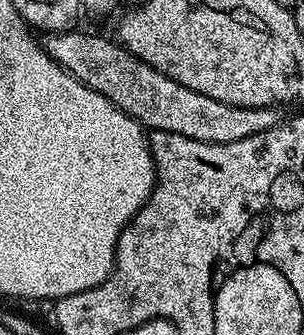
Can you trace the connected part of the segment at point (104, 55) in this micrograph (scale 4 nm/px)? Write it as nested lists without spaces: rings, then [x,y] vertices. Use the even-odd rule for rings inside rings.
[[[78,29],[47,33],[44,38],[46,53],[73,78],[100,92],[100,96],[135,118],[147,131],[163,130],[208,144],[236,144],[236,140],[248,140],[248,136],[266,132],[284,121],[283,111],[277,106],[244,108],[236,104],[220,104],[220,100],[212,100],[212,96],[200,96],[200,92],[176,84],[176,80],[164,76],[164,72],[156,72],[152,64],[131,54],[113,37],[101,38],[98,34],[85,34]]]

